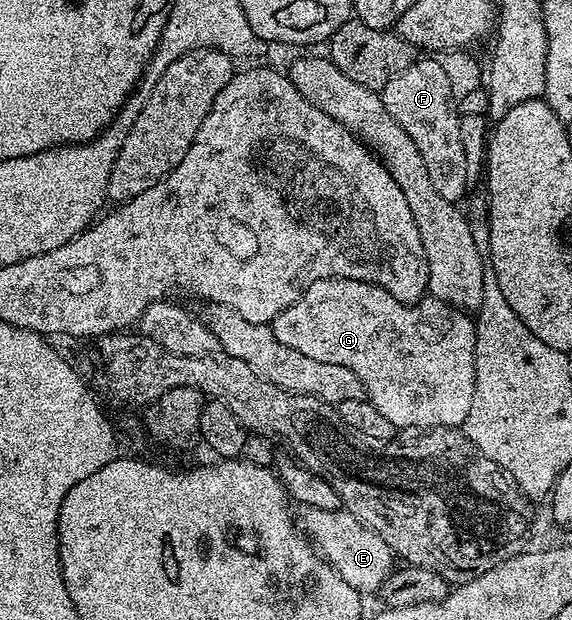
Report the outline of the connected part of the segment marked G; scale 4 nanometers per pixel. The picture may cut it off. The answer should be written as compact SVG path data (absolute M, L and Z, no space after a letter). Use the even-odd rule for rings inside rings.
M323 279L314 281L271 324L272 332L278 341L284 345L290 345L290 349L298 349L298 353L306 353L306 357L314 357L314 361L330 361L330 365L346 365L346 369L354 369L358 373L358 381L362 381L366 397L376 406L382 417L388 418L398 429L431 429L433 427L463 428L466 417L470 413L470 405L474 405L474 393L476 392L476 325L473 316L469 312L452 307L440 299L425 297L415 305L409 305L398 301L389 291L376 286L375 283L358 281L357 279Z

